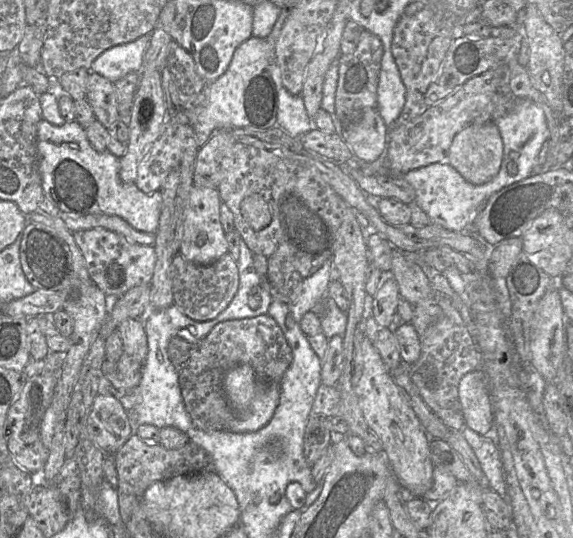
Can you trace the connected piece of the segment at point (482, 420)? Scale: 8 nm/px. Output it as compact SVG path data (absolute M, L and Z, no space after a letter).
M481 369L461 378L458 397L465 425L480 435L490 436L498 445L498 436L493 429L493 410L488 386Z

